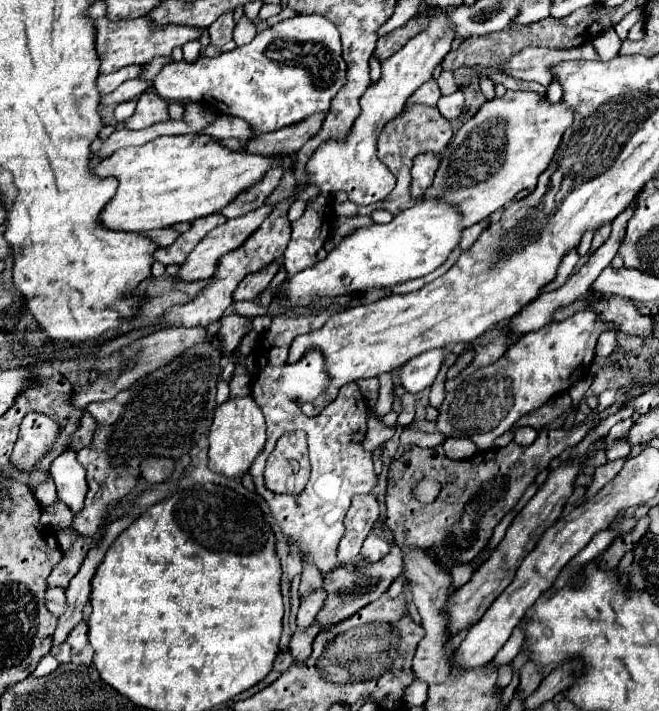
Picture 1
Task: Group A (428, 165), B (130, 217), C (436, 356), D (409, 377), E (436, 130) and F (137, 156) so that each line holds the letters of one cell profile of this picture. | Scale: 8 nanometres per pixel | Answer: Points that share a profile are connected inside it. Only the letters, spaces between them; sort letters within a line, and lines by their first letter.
A
B F
C D
E

